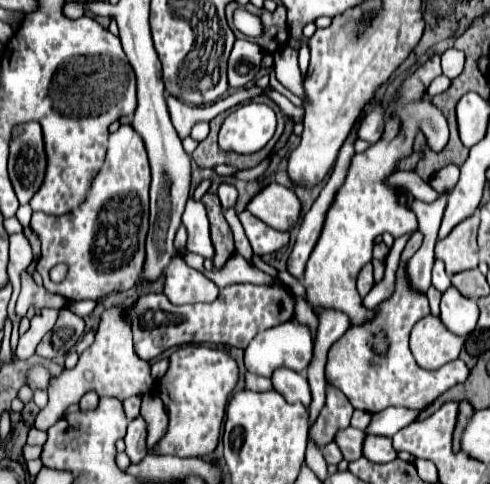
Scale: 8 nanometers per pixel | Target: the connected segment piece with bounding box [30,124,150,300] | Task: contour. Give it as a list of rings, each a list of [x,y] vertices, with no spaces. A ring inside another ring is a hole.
[[[122,124],[116,134],[108,138],[106,160],[94,176],[82,206],[62,216],[44,212],[32,214],[30,226],[38,232],[42,242],[42,256],[36,270],[48,292],[60,294],[66,300],[98,300],[110,292],[122,292],[136,286],[148,232],[148,186],[150,166],[142,138],[130,124]],[[60,262],[68,266],[68,274],[60,284],[54,284],[48,272]]]

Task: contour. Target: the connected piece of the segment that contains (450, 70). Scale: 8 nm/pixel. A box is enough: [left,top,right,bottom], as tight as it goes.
[442,50,464,80]

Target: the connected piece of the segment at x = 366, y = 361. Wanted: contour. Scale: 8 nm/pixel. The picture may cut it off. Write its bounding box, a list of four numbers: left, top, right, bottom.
[326,232,470,414]

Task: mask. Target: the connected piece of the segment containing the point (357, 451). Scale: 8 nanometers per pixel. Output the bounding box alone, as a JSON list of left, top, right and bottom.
[334,426,364,460]

